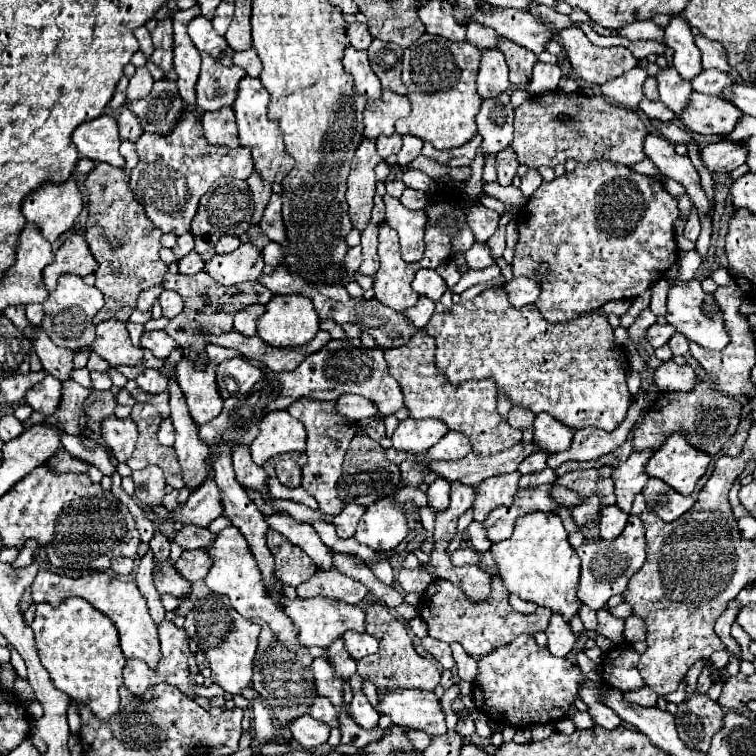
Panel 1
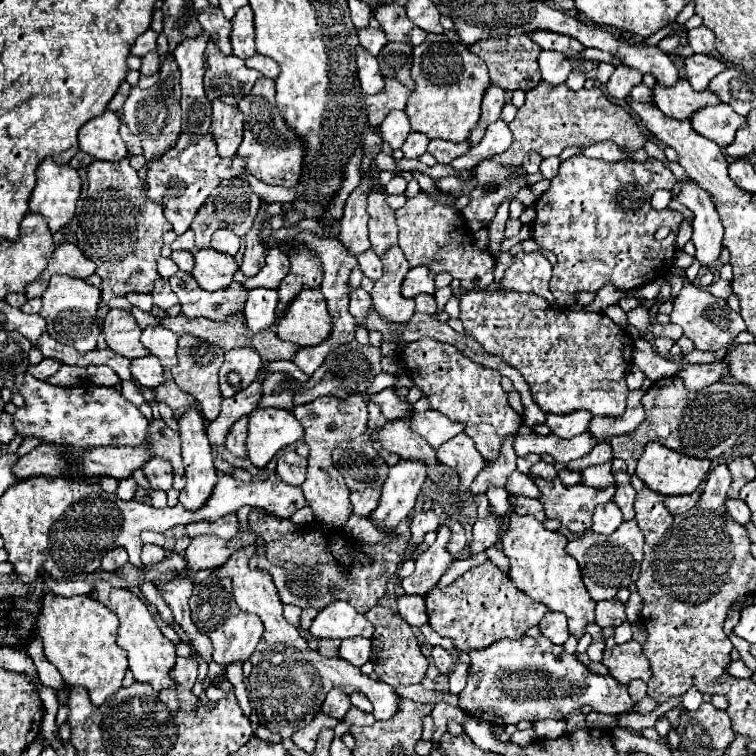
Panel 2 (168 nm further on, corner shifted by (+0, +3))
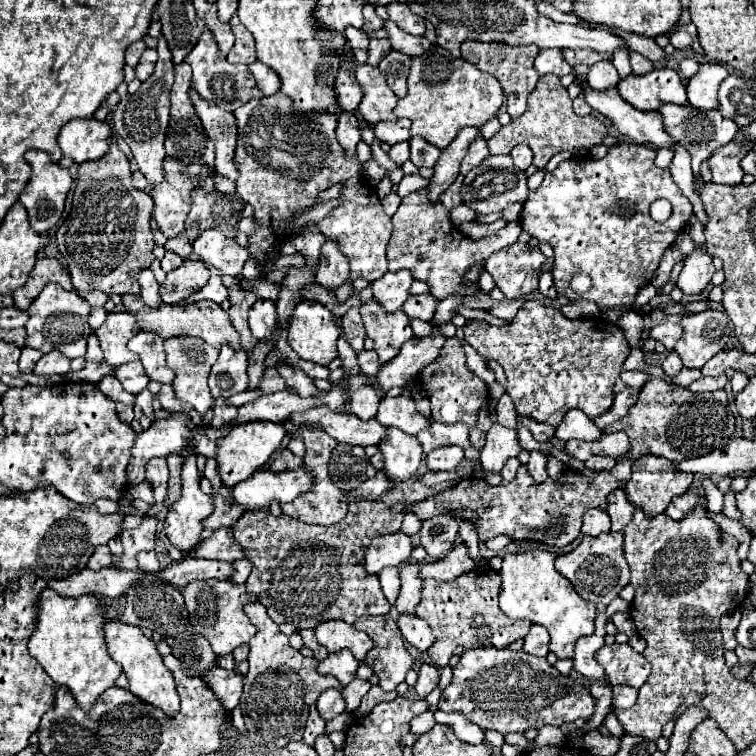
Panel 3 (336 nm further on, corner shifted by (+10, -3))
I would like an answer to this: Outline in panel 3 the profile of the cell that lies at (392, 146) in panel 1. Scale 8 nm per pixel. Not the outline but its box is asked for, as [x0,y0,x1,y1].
[374,118,410,146]

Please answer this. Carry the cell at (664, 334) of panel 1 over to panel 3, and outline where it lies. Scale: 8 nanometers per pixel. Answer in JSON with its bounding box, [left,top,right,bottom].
[650,322,682,350]

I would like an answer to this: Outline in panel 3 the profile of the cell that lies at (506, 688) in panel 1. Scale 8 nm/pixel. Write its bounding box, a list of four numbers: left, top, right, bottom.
[438,650,594,734]

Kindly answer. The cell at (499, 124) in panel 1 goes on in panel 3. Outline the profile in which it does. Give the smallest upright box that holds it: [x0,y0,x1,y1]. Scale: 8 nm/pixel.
[460,136,490,174]

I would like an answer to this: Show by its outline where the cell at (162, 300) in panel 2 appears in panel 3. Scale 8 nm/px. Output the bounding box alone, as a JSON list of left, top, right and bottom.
[138,268,162,308]

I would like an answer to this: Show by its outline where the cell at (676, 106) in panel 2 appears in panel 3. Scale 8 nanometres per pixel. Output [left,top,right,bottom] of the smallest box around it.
[618,68,688,110]

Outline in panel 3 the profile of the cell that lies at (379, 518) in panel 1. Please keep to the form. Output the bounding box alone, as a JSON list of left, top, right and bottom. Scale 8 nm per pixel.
[378,428,422,484]

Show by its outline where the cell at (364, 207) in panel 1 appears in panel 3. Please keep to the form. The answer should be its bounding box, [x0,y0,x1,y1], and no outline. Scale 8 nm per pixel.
[314,240,350,290]

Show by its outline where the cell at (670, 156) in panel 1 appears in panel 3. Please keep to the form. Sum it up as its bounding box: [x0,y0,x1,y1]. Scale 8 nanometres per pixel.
[676,248,716,294]

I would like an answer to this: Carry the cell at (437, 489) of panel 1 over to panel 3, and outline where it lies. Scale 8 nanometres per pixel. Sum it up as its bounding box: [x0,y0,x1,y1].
[364,532,412,574]

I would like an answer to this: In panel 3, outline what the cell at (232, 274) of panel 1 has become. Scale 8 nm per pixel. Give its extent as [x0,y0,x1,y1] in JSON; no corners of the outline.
[160,260,210,304]

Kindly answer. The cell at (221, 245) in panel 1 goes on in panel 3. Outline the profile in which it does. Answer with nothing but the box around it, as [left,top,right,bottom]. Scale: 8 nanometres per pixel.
[194,230,248,276]

